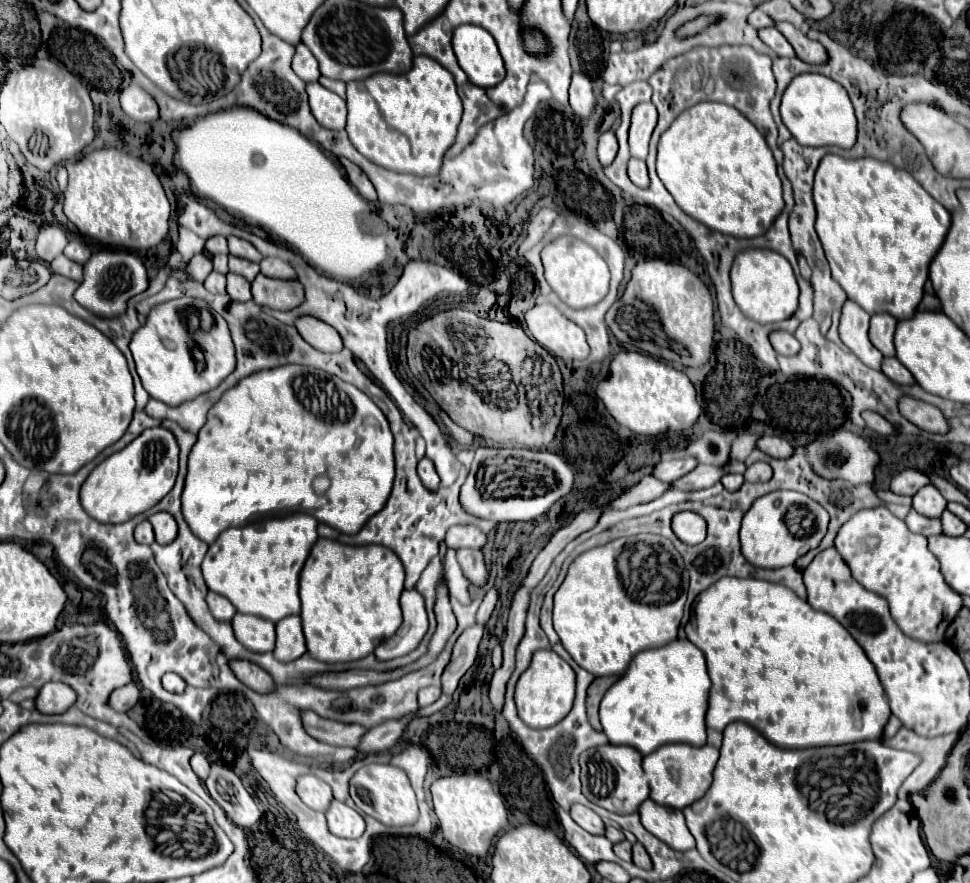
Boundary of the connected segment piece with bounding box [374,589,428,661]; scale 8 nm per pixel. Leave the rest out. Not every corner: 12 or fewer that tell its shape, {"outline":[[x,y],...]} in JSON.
{"outline":[[404,591],[404,623],[374,655],[382,661],[410,653],[428,631],[424,597]]}

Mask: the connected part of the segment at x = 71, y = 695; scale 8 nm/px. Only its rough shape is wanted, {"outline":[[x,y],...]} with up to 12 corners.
{"outline":[[46,683],[36,697],[42,713],[64,713],[76,693],[64,683]]}

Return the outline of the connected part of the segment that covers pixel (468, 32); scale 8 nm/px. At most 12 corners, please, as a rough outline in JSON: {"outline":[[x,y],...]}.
{"outline":[[460,25],[454,53],[468,79],[494,87],[506,75],[494,37]]}

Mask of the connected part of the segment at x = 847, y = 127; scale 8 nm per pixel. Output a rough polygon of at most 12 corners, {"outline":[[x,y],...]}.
{"outline":[[798,75],[782,95],[782,123],[800,145],[856,143],[846,89]]}

